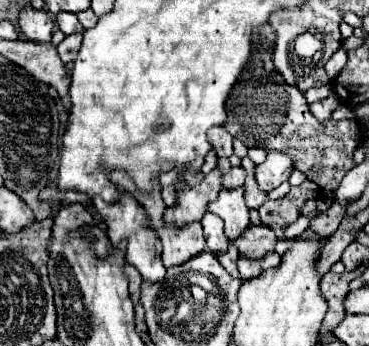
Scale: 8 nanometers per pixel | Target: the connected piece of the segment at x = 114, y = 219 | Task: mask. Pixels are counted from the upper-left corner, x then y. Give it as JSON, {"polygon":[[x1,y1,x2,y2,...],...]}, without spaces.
{"polygon":[[121,189,121,193,123,193,123,195,121,195,119,201,113,203,113,205,105,203,101,197,95,197,95,199,93,199,93,205,95,205,95,209,103,215,105,223,107,223,107,235,109,235,111,243,113,243,113,245,119,245,121,241,127,241,127,251,125,251,127,263,133,265,133,267,141,273,141,277,143,277,145,281,157,283,157,281,161,281,161,279,165,277,165,267,163,267,163,263,161,263,161,241,157,239,155,231,149,229,147,217,145,217,145,211,141,209,141,205,139,205,129,193,125,193,123,189]]}

